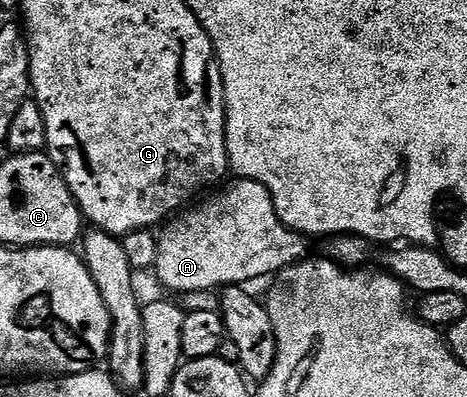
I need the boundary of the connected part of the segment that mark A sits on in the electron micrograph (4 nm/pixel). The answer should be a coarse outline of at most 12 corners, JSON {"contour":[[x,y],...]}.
{"contour":[[233,180],[158,235],[170,291],[219,290],[307,258],[272,193]]}

